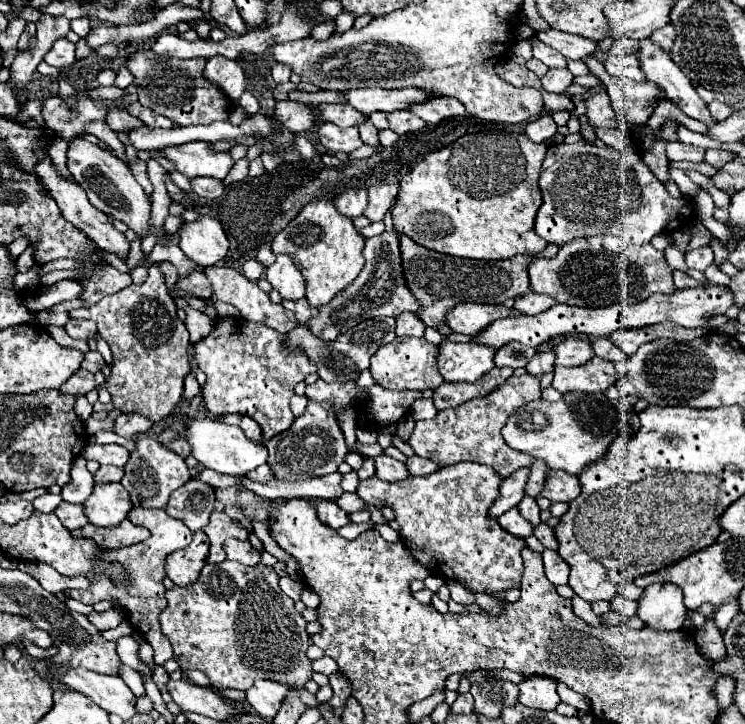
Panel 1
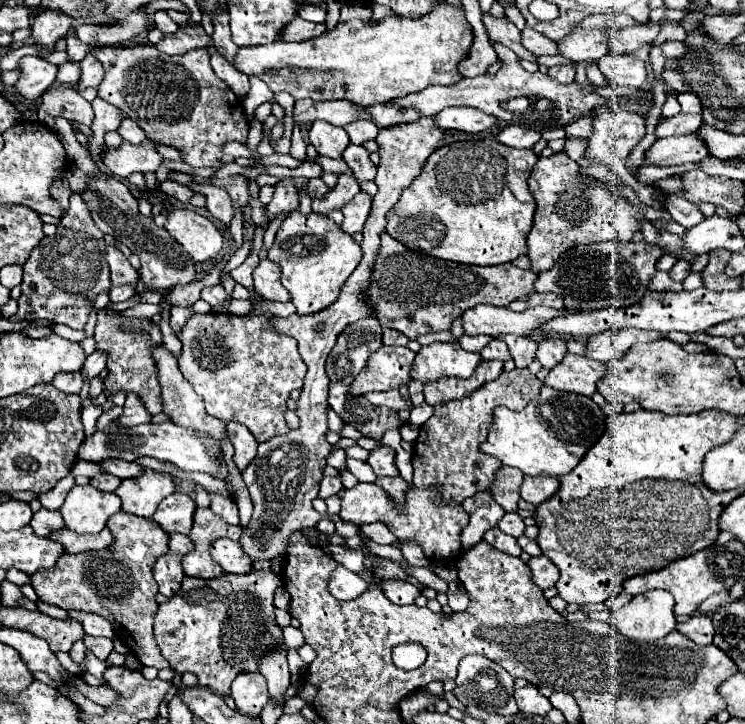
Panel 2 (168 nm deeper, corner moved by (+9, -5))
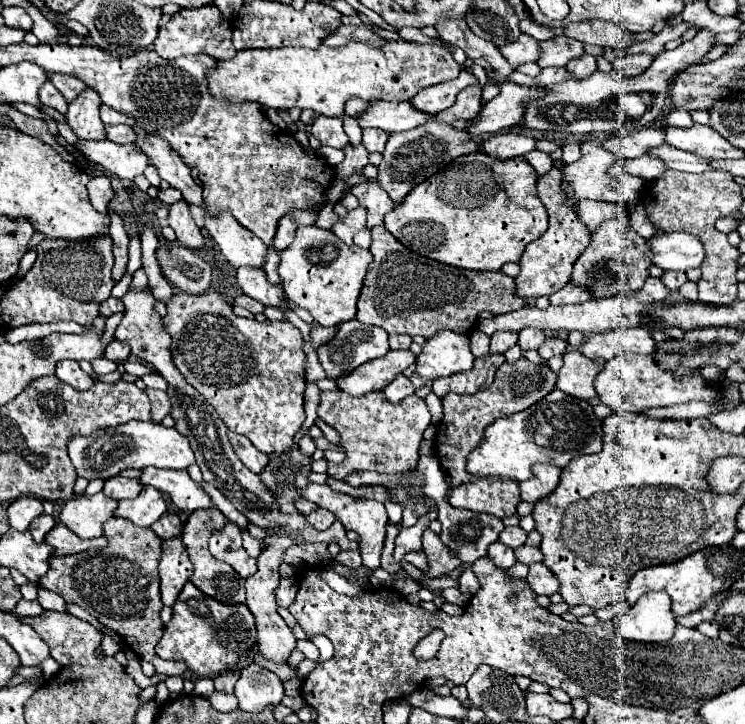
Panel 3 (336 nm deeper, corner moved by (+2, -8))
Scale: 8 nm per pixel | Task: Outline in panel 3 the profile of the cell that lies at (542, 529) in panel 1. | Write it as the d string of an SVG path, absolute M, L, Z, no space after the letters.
M519 546L519 548L515 548L515 558L517 558L517 562L529 566L529 564L541 562L543 560L543 554L535 546Z

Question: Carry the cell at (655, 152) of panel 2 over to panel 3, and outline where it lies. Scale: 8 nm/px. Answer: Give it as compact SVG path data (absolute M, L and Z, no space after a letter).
M643 154L643 156L639 156L639 158L633 158L633 160L623 160L623 164L615 164L615 166L611 166L611 174L609 176L615 176L615 178L619 178L619 176L637 176L637 178L641 178L641 180L655 180L657 176L661 176L665 172L665 164L659 160L659 158L655 158L655 156L647 156L647 154Z

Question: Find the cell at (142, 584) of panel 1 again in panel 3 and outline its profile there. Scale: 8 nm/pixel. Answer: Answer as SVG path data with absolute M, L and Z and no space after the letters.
M109 518L103 524L103 536L107 536L107 542L109 542L105 548L87 550L87 552L73 554L73 556L51 556L49 572L39 578L37 586L59 594L61 598L65 598L65 602L79 604L83 610L87 610L91 616L95 616L103 626L113 628L123 638L125 646L131 652L135 652L141 660L151 662L159 674L181 676L187 670L183 661L163 660L155 654L155 644L163 636L163 624L159 620L159 612L161 612L163 604L159 600L159 576L157 576L157 564L159 564L159 556L161 556L159 536L155 532L151 532L151 528L139 528L125 518Z

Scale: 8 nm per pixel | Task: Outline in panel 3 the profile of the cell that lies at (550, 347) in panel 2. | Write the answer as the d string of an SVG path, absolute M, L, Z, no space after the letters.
M545 338L543 346L537 348L537 352L543 360L551 360L555 354L563 354L565 350L567 350L567 342L561 338Z

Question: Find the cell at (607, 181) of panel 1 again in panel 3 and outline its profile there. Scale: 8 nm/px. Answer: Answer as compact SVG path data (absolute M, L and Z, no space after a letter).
M553 168L549 174L541 176L537 182L539 200L543 202L543 206L547 208L547 214L549 214L549 228L541 238L533 240L525 248L525 252L519 260L519 274L515 276L515 294L521 298L549 296L549 294L557 292L559 288L563 288L571 278L575 260L581 256L581 252L591 242L591 232L579 222L577 210L567 208L567 204L561 204L565 196L561 192L559 180L561 180L561 170Z

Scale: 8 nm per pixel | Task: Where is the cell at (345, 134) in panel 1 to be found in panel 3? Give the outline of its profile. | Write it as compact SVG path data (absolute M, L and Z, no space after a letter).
M315 116L311 122L311 134L321 140L323 146L331 148L343 148L349 138L343 130L343 120L335 116Z

